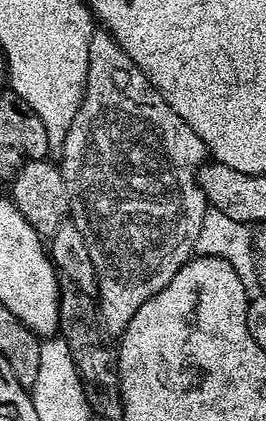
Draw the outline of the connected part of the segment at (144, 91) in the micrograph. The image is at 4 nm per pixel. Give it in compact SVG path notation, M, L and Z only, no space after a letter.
M97 30L91 35L89 42L89 70L83 91L83 101L77 110L77 118L73 118L73 126L69 126L69 134L65 134L61 155L63 155L63 160L58 161L59 172L65 178L65 190L71 195L69 216L75 221L77 230L81 230L81 238L85 238L85 246L89 250L89 258L93 262L97 274L99 323L102 331L108 337L111 335L112 338L118 338L129 326L133 314L137 314L137 310L141 310L141 306L145 306L145 302L149 302L149 298L153 298L153 294L165 290L165 286L169 286L173 274L177 274L177 270L181 270L181 266L192 259L197 233L201 230L201 222L205 219L209 207L199 185L197 173L208 159L209 153L205 142L201 142L198 134L175 113L173 106L169 106L169 102L165 102L165 98L161 98L158 90L148 82L145 74L133 62L133 58L129 58L129 54L125 54L125 50L121 50L121 46L111 37L110 32Z

